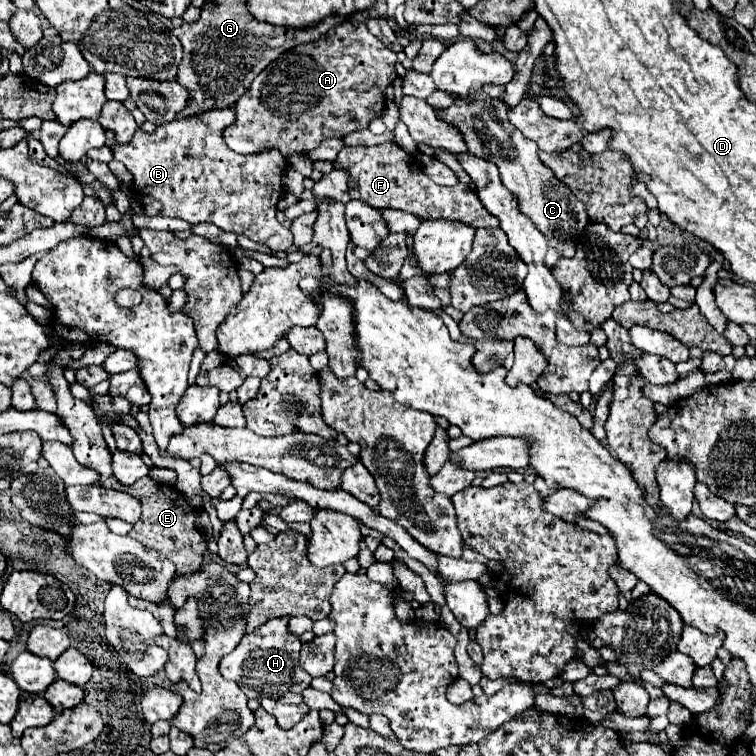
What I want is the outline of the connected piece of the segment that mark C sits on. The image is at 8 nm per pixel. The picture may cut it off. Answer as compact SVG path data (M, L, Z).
M490 99L474 101L468 105L452 105L438 111L438 115L442 121L450 121L450 125L460 129L470 153L492 161L498 167L500 181L516 195L520 211L532 219L532 223L546 235L546 239L550 239L550 247L558 249L564 257L572 257L576 241L588 225L586 209L576 199L576 195L562 181L558 181L546 165L542 165L538 159L538 145L534 145L530 139L524 139L522 133L510 125L508 111L510 107L504 101Z

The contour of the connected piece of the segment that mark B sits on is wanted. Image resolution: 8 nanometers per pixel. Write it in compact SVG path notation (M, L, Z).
M214 109L194 117L176 119L166 125L158 125L156 131L144 133L136 131L132 141L126 145L114 145L114 159L122 161L126 169L134 175L134 193L138 197L148 195L154 201L162 203L160 215L178 217L194 223L214 223L222 231L230 231L236 235L246 235L256 243L268 245L272 251L286 251L292 247L292 233L276 221L276 203L284 193L282 175L286 171L286 157L278 153L278 149L264 149L254 155L238 155L234 153L226 141L222 141L222 133L226 127L234 123L234 109Z

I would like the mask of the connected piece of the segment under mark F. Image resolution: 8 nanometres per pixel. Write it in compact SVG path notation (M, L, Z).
M382 143L376 147L344 147L334 161L336 169L350 173L350 197L368 203L370 207L392 207L416 215L418 219L450 219L472 227L498 227L498 217L490 217L478 195L464 183L456 187L442 187L430 181L422 169L408 165L408 155L396 143Z

